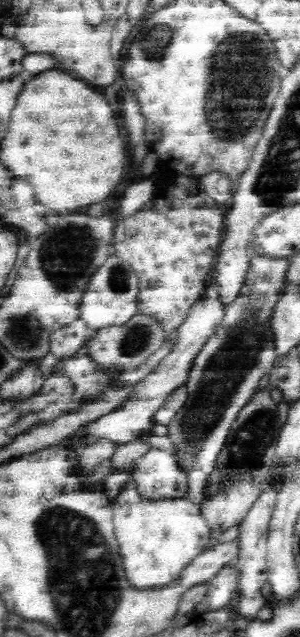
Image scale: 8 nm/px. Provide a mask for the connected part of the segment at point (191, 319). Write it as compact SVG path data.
M218 255L213 258L213 266L209 268L205 286L198 295L197 300L193 302L193 306L189 309L188 315L178 327L178 337L172 351L160 362L160 365L143 380L136 384L136 393L132 396L132 400L127 405L120 406L105 418L99 418L99 421L93 423L82 434L79 434L75 441L86 438L89 442L99 438L109 438L119 445L123 445L132 441L136 441L145 433L149 433L153 426L152 419L155 412L163 406L163 402L173 390L183 387L186 374L189 372L190 363L197 356L197 352L201 350L201 346L209 340L209 336L215 334L217 326L221 324L225 316L226 308L232 302L223 302L219 294L220 284L218 279Z

